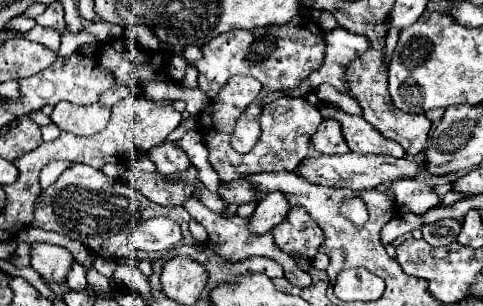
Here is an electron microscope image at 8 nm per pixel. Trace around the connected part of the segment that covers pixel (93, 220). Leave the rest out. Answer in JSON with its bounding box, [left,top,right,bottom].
[29,165,173,259]

